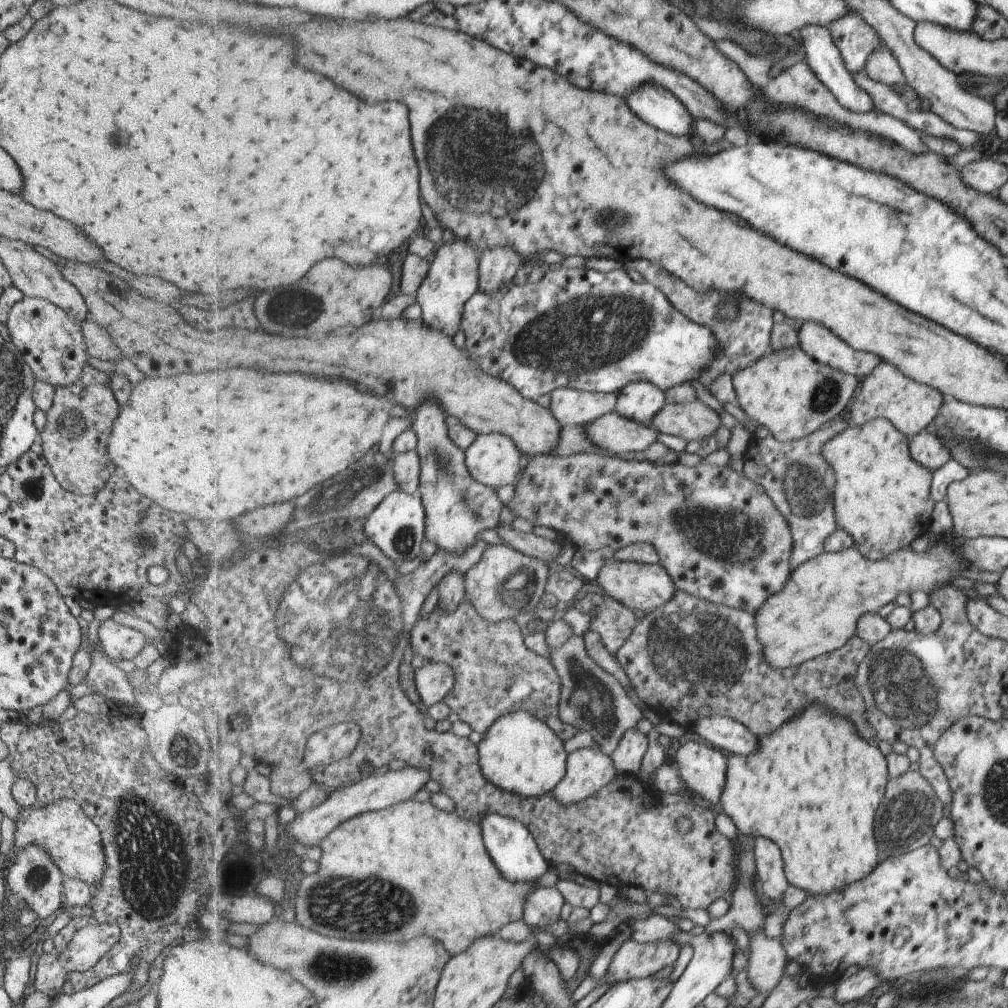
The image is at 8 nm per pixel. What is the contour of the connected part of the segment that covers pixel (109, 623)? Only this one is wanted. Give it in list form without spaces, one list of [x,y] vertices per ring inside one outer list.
[[[111,618],[101,622],[97,636],[100,648],[114,661],[131,660],[147,643],[139,630],[115,623]]]

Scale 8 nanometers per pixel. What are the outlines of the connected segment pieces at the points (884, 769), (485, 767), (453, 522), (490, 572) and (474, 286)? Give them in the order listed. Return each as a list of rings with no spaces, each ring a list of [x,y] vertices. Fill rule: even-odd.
[[[811,705],[810,708],[803,709],[797,716],[792,717],[791,722],[783,725],[782,728],[775,730],[774,733],[759,737],[757,752],[750,755],[732,753],[728,766],[728,777],[726,780],[726,789],[724,790],[720,808],[724,811],[736,825],[737,830],[753,837],[755,840],[759,837],[771,838],[773,842],[779,842],[783,846],[783,858],[786,868],[786,875],[791,885],[804,888],[815,896],[829,896],[839,889],[845,889],[854,882],[863,880],[868,874],[874,872],[877,866],[877,846],[875,846],[875,810],[883,798],[885,785],[889,779],[889,767],[885,766],[885,759],[881,752],[877,750],[875,742],[869,742],[863,738],[856,724],[847,717],[840,717],[832,710],[827,710],[826,706]],[[829,816],[833,816],[833,822],[841,828],[849,828],[851,834],[829,834]]]
[[[512,712],[496,722],[478,745],[480,765],[489,782],[524,797],[542,797],[553,792],[565,778],[568,754],[559,735],[535,714]]]
[[[436,400],[425,402],[411,413],[421,463],[418,495],[426,508],[426,540],[437,543],[441,551],[464,555],[479,540],[481,532],[500,526],[503,502],[491,486],[480,483],[471,474],[466,465],[466,451],[454,442],[445,426],[447,415]]]
[[[502,544],[488,545],[478,563],[475,563],[465,574],[466,596],[475,605],[479,614],[488,621],[499,622],[517,618],[523,612],[535,615],[535,606],[543,602],[543,594],[547,594],[547,585],[551,580],[551,566],[547,582],[541,582],[537,576],[547,576],[547,563],[537,562],[530,555],[523,554],[515,547]]]
[[[456,236],[453,243],[440,246],[431,263],[427,278],[418,290],[416,302],[422,310],[421,318],[428,327],[439,329],[454,338],[462,328],[467,301],[479,291],[481,251],[473,247],[471,242]]]

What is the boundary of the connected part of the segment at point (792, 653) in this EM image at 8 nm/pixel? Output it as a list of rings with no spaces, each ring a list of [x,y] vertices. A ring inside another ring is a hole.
[[[937,540],[931,541],[930,545],[931,548],[926,552],[924,550],[917,553],[905,548],[876,561],[868,559],[857,546],[853,546],[834,553],[823,552],[817,558],[798,566],[790,574],[786,588],[767,599],[762,608],[755,612],[757,638],[763,646],[766,661],[776,669],[791,669],[821,655],[842,649],[856,634],[858,622],[865,613],[877,613],[881,606],[893,601],[899,593],[909,595],[915,591],[928,593],[935,590],[942,583],[950,582],[951,577],[959,576],[959,571],[967,569],[966,563],[962,562],[961,554],[958,559],[951,554],[951,549],[954,548],[937,543]]]

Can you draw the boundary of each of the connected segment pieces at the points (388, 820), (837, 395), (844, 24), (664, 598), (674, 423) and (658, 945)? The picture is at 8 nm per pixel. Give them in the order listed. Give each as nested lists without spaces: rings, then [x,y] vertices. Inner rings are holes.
[[[413,799],[405,802],[391,805],[383,810],[375,810],[370,813],[357,815],[355,818],[340,824],[328,837],[325,837],[319,844],[323,856],[320,860],[319,871],[312,875],[307,875],[301,880],[295,897],[295,921],[301,926],[310,928],[315,932],[327,935],[337,936],[337,938],[355,938],[355,940],[409,940],[415,936],[433,936],[437,940],[441,940],[445,944],[445,948],[455,955],[465,952],[477,940],[483,937],[497,936],[497,932],[515,920],[524,918],[526,902],[529,895],[536,886],[527,881],[510,881],[503,876],[500,868],[495,864],[494,858],[491,858],[490,851],[486,847],[486,838],[483,836],[482,826],[461,816],[457,812],[445,812],[439,810],[431,804],[430,801],[417,802]],[[351,866],[357,866],[357,870],[361,870],[363,876],[367,876],[365,880],[351,880]]]
[[[795,346],[790,349],[773,350],[767,358],[762,358],[747,368],[734,371],[734,387],[738,394],[738,402],[748,419],[757,426],[768,428],[780,441],[801,441],[811,433],[830,423],[835,417],[847,408],[851,398],[855,396],[855,390],[859,386],[859,380],[855,376],[849,376],[845,372],[833,370],[831,366],[821,364],[809,354],[805,354],[801,348]]]
[[[850,8],[850,14],[827,27],[851,74],[866,70],[867,59],[881,43],[874,26],[861,13]]]
[[[613,558],[601,569],[595,581],[605,593],[611,594],[624,605],[639,610],[641,614],[661,610],[677,594],[678,590],[674,578],[662,564],[620,561],[617,558]]]
[[[698,401],[667,404],[653,419],[659,432],[688,441],[705,441],[715,437],[721,428],[721,415]]]
[[[629,938],[612,958],[607,984],[612,986],[631,979],[651,977],[659,970],[675,964],[679,960],[681,947],[672,940],[640,943]]]

